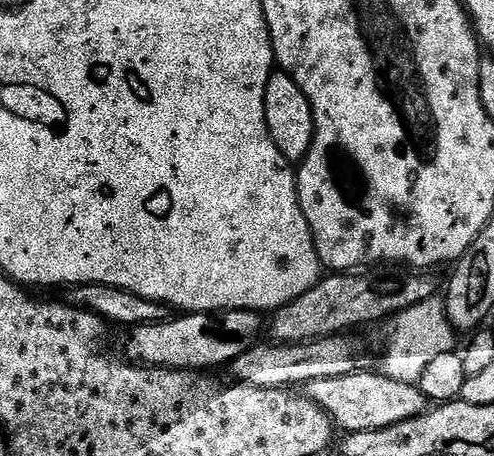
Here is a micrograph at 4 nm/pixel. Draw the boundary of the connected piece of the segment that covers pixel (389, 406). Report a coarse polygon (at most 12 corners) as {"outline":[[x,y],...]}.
{"outline":[[356,371],[313,379],[306,400],[344,434],[427,412],[418,384]]}

